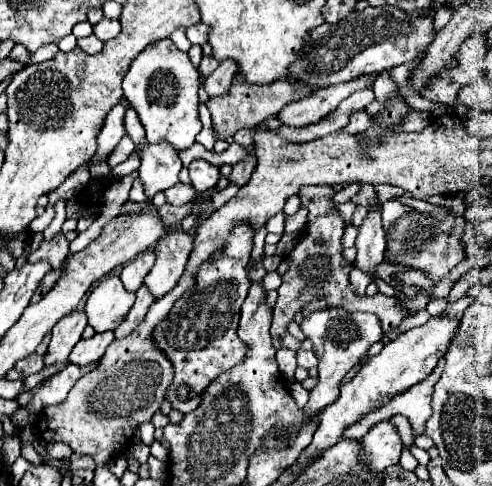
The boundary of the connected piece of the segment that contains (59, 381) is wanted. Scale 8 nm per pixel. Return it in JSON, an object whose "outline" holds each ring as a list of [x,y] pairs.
{"outline":[[[68,364],[64,370],[60,370],[58,374],[54,374],[50,380],[46,380],[46,384],[34,392],[34,398],[30,400],[28,408],[34,412],[34,414],[40,414],[46,406],[50,404],[60,404],[64,402],[64,398],[68,396],[70,388],[76,384],[78,380],[78,372],[80,374],[86,374],[88,370],[92,370],[96,364],[92,366],[86,366],[86,368],[78,368],[74,364]]]}

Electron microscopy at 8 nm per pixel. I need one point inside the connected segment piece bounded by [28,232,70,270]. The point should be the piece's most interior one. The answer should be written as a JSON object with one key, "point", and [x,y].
{"point":[55,251]}

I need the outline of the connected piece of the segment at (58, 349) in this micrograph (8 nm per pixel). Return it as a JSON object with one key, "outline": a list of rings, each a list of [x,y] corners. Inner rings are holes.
{"outline":[[[82,310],[60,318],[60,322],[56,322],[56,326],[52,328],[52,340],[44,354],[44,366],[48,368],[54,364],[68,362],[68,356],[76,346],[76,342],[80,340],[84,328],[86,328],[86,314]]]}

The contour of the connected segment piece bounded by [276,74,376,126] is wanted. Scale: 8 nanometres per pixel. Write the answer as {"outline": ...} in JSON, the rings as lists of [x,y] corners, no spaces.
{"outline":[[[370,74],[370,76],[362,76],[362,78],[356,78],[346,84],[336,84],[336,86],[316,90],[308,98],[302,98],[298,102],[284,106],[284,110],[280,110],[280,114],[276,118],[284,126],[308,126],[308,124],[320,122],[328,112],[332,112],[352,92],[372,86],[374,78],[376,78],[376,74]]]}

